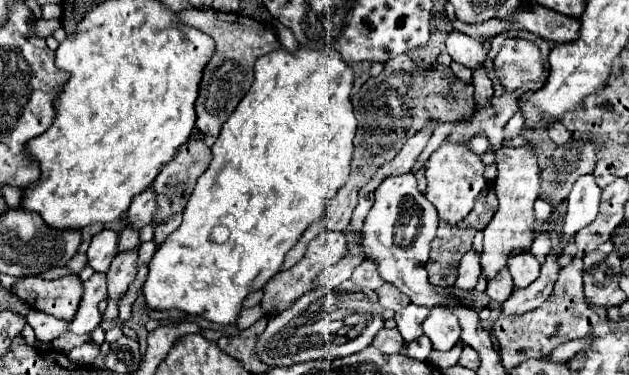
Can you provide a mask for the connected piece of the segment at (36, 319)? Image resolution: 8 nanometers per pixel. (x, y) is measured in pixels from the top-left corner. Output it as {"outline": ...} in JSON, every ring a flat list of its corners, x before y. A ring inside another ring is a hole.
{"outline":[[31,309,31,313,27,315,27,323,33,327,35,337,41,343,49,343,55,337,63,335,65,333,65,325,69,325,67,321,55,319,53,315,47,315,47,313,41,313,41,311,35,311,35,309]]}

